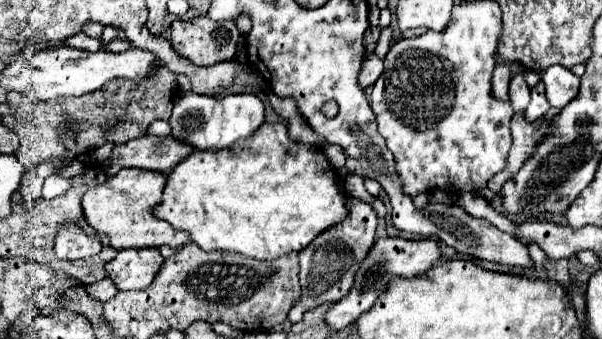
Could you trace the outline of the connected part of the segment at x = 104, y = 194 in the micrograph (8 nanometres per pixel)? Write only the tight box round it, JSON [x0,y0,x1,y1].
[82,168,190,248]

